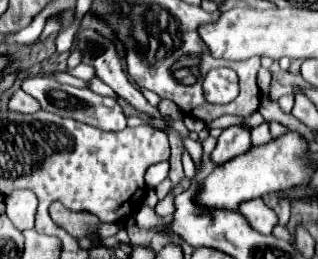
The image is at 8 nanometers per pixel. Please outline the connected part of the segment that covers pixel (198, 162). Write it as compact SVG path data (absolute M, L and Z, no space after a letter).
M189 136L183 138L184 147L189 151L195 166L198 170L201 169L202 166L202 146L198 140L193 140Z

